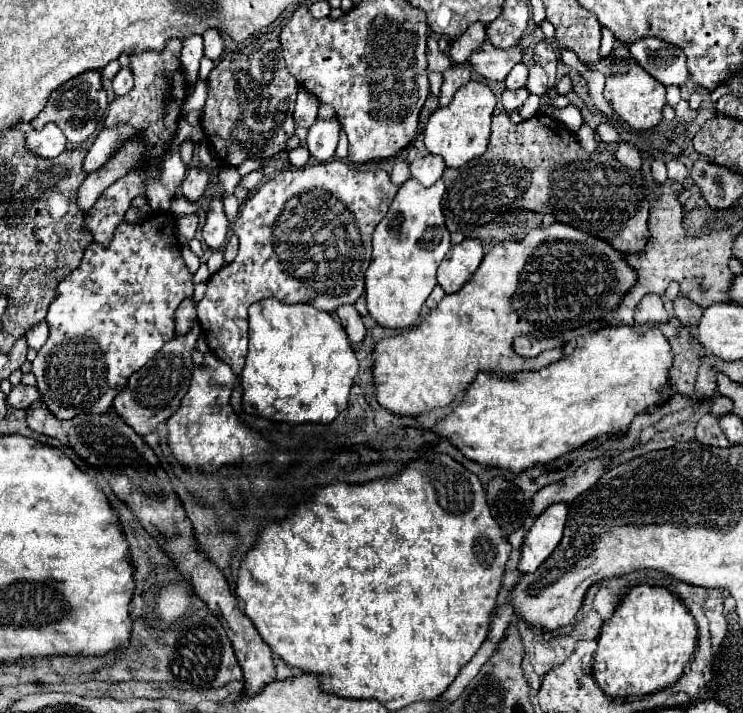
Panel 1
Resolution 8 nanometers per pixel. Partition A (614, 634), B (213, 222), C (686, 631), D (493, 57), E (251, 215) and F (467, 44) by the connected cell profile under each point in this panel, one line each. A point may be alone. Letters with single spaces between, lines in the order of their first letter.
A C
B
D
E
F

